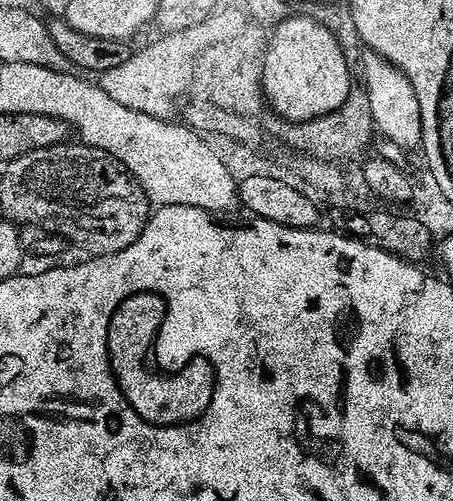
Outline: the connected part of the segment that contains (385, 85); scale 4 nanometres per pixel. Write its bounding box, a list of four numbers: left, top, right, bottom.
[357,52,423,152]

